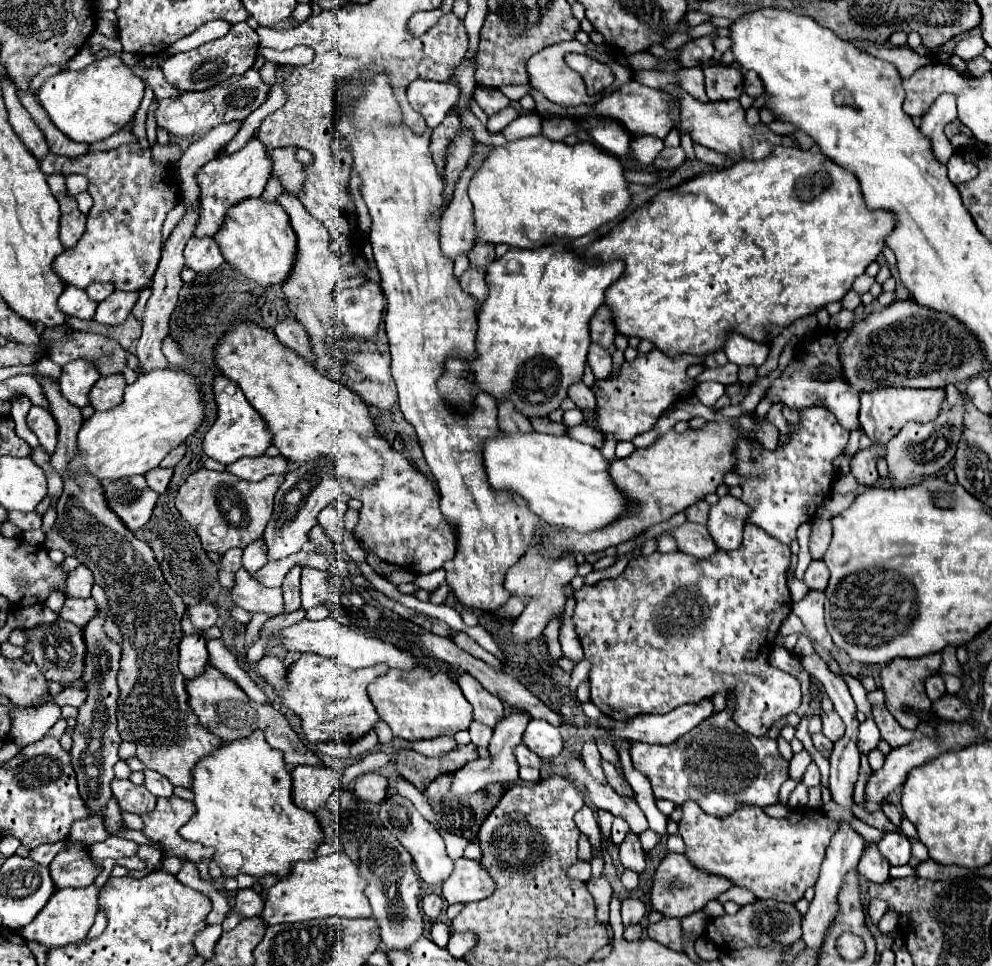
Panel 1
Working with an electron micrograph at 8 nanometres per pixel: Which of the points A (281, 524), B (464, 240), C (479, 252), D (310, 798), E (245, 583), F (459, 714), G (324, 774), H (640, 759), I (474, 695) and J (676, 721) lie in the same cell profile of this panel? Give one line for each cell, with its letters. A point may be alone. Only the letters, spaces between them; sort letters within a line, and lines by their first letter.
A
B
C
D G
E
F
H
I
J

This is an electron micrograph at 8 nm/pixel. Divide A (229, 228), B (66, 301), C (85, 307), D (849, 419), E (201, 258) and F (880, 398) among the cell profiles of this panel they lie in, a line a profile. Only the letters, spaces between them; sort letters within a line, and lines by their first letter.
A
B C
D
E
F

